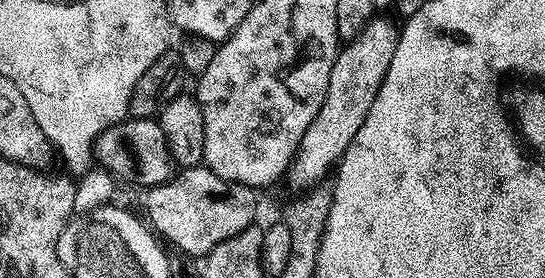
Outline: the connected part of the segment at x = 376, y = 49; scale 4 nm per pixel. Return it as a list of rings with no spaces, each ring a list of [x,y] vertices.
[[[375,17],[355,39],[349,40],[339,50],[332,65],[332,77],[328,77],[324,105],[320,105],[320,113],[312,117],[312,125],[308,125],[304,132],[290,165],[288,180],[292,186],[309,189],[323,182],[335,170],[348,145],[352,145],[352,137],[356,137],[360,125],[364,125],[364,117],[368,117],[372,101],[376,101],[376,93],[388,73],[388,65],[392,65],[392,53],[396,53],[399,38],[399,24],[397,27],[390,19]]]

